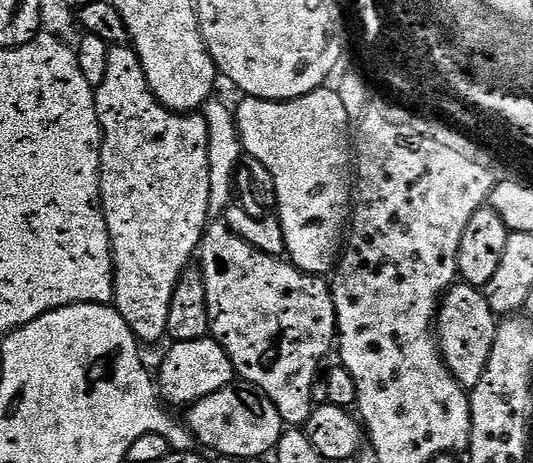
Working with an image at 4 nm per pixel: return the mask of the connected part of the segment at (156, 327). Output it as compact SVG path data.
M115 44L108 50L108 70L104 74L104 82L100 82L100 86L95 91L94 101L98 121L102 127L102 161L98 171L98 181L102 191L102 213L110 235L110 253L114 259L113 307L118 309L124 322L130 324L130 328L143 345L154 344L158 339L166 336L168 306L172 306L172 294L176 290L176 282L180 282L183 272L191 267L198 245L202 242L202 235L206 233L206 225L211 219L209 214L208 123L205 122L202 114L183 114L171 112L170 109L165 108L152 94L140 58L134 53L133 47L126 44Z

